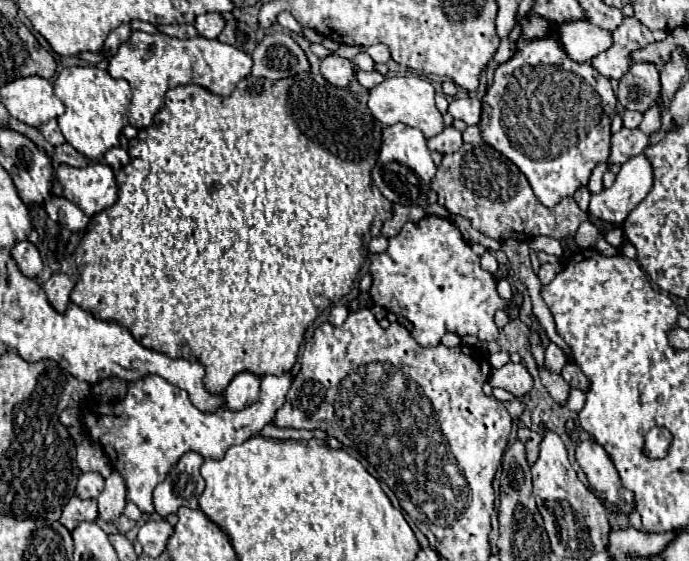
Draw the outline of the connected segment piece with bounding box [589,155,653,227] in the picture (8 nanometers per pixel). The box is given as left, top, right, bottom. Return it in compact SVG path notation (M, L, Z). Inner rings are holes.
M635 155L621 165L615 183L599 195L591 195L589 213L621 227L625 217L647 197L653 185L653 169L645 155Z

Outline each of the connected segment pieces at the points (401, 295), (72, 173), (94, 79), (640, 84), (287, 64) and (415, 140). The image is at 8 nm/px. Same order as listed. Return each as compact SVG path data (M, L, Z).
M427 215L417 223L405 223L401 233L393 239L389 239L389 247L381 255L371 257L369 273L373 277L371 283L371 299L375 305L385 307L397 317L405 317L413 323L413 339L421 347L435 347L439 345L441 337L445 333L457 333L459 337L473 335L481 341L497 341L499 331L493 323L493 317L499 309L509 309L509 301L501 299L497 293L497 281L491 273L483 271L479 265L479 257L471 251L469 243L461 237L455 223L449 219L441 219L435 215Z
M99 161L83 169L59 165L55 175L63 187L63 197L75 203L87 217L93 217L117 201L119 187L107 163Z
M67 67L55 79L55 95L63 101L65 113L57 119L63 137L87 159L103 159L105 151L119 145L121 129L127 123L131 87L125 79L113 79L97 67Z
M633 63L625 77L619 81L617 99L625 109L645 113L661 101L659 71L653 63Z
M287 31L265 35L263 41L257 43L251 57L253 77L277 81L303 71L311 71L305 51L295 43L295 39Z
M403 123L383 129L379 159L371 173L373 183L379 187L383 197L387 197L391 203L397 203L397 205L427 207L429 197L431 197L431 179L435 177L435 171L437 171L437 167L431 159L427 139L423 137L423 133L419 129L407 127Z

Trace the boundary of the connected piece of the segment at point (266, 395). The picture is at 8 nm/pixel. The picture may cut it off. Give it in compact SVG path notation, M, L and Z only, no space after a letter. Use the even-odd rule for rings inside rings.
M283 373L279 377L265 375L261 379L261 395L257 403L243 411L221 407L213 415L207 415L189 401L189 395L183 389L167 383L159 375L149 375L137 383L129 383L127 397L119 401L119 405L93 405L91 401L83 405L81 417L85 429L91 431L89 437L105 447L105 455L111 459L111 465L125 475L127 499L143 513L153 513L153 489L161 479L165 479L183 453L197 451L205 459L223 459L229 447L243 443L273 421L277 409L285 403L291 381L291 373ZM129 399L135 399L131 407Z

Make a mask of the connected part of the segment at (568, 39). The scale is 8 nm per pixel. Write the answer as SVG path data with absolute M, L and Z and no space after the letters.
M589 21L565 23L561 27L561 43L573 61L589 61L613 45L613 37L607 29L601 29Z

